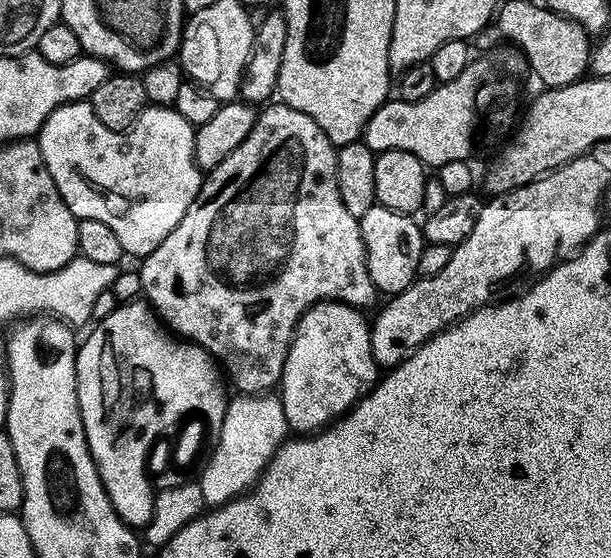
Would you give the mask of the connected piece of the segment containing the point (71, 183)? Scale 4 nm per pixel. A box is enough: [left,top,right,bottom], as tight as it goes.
[39,100,203,258]

